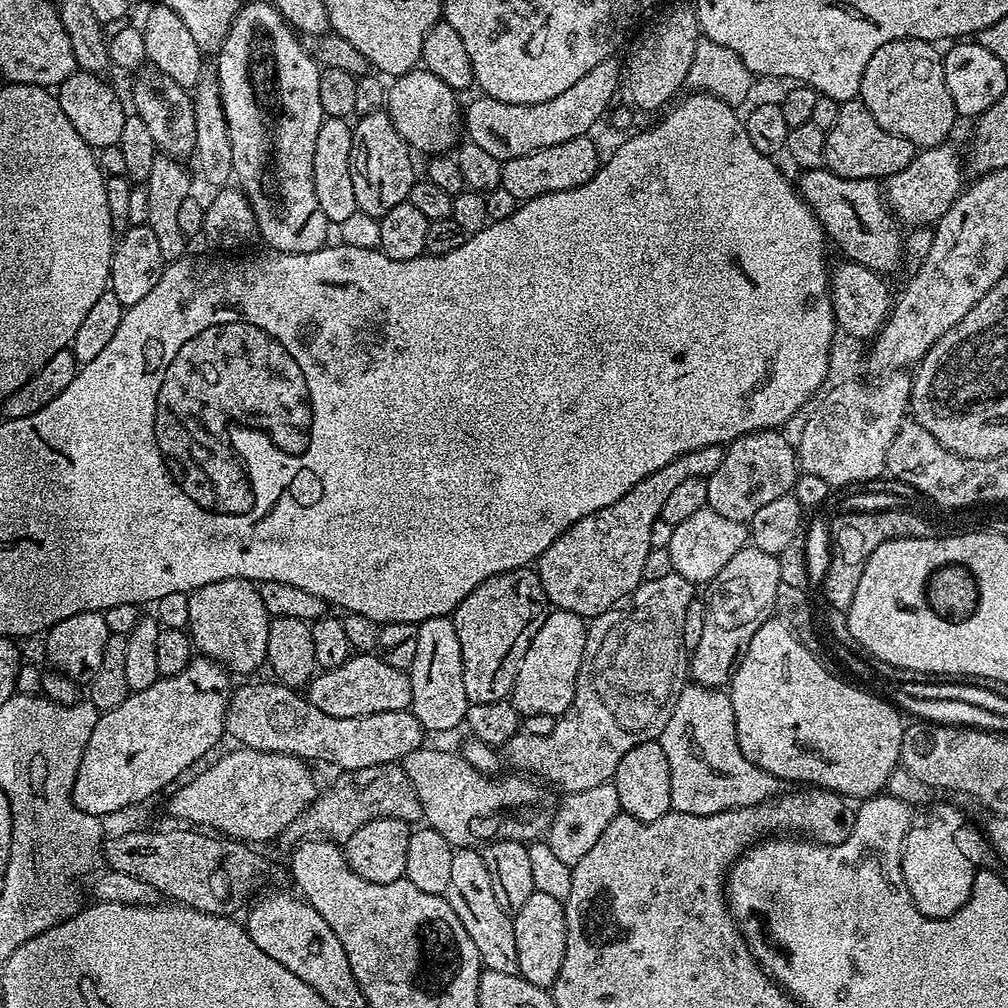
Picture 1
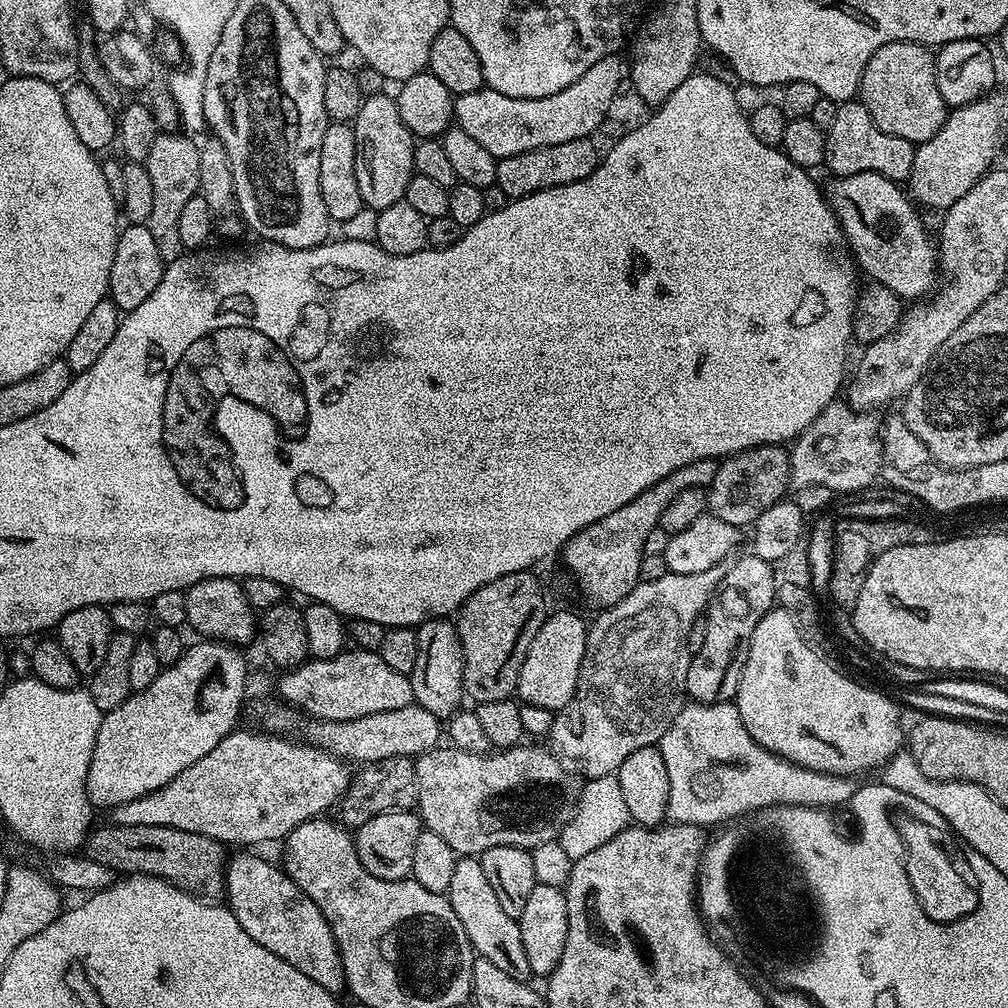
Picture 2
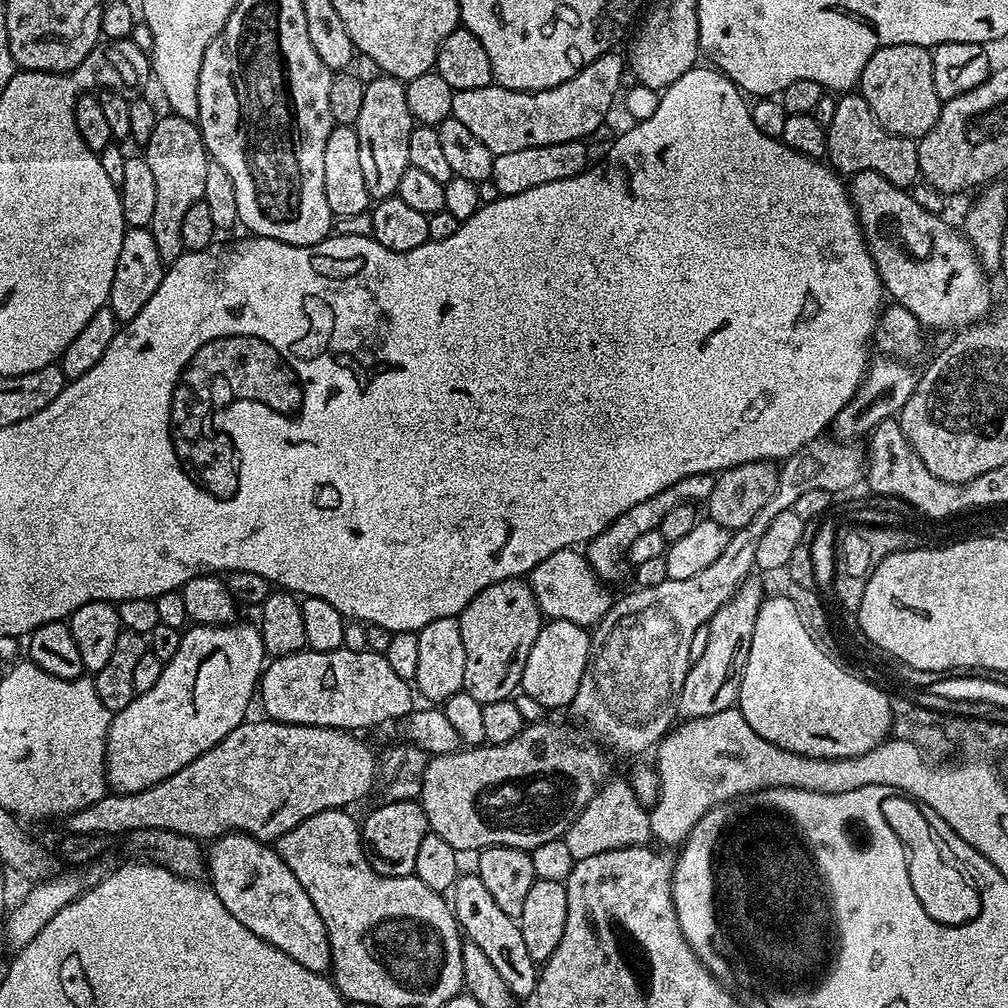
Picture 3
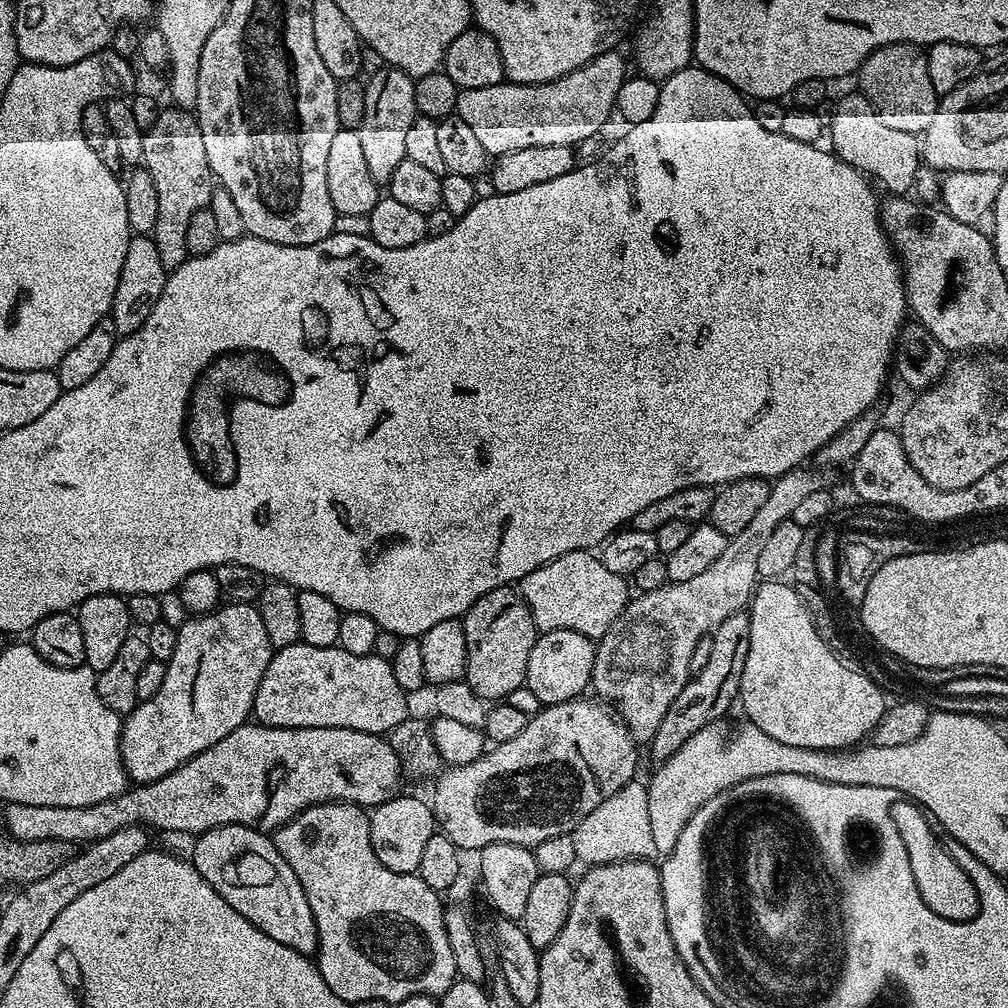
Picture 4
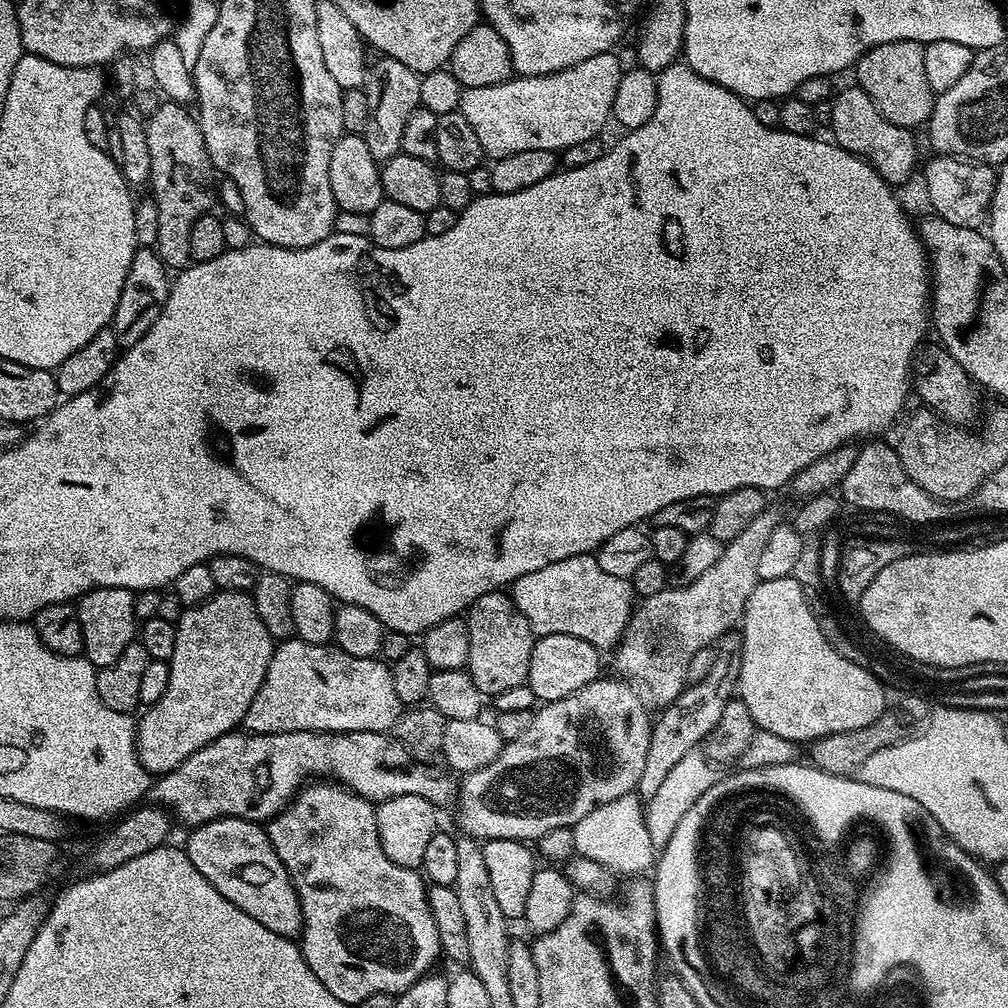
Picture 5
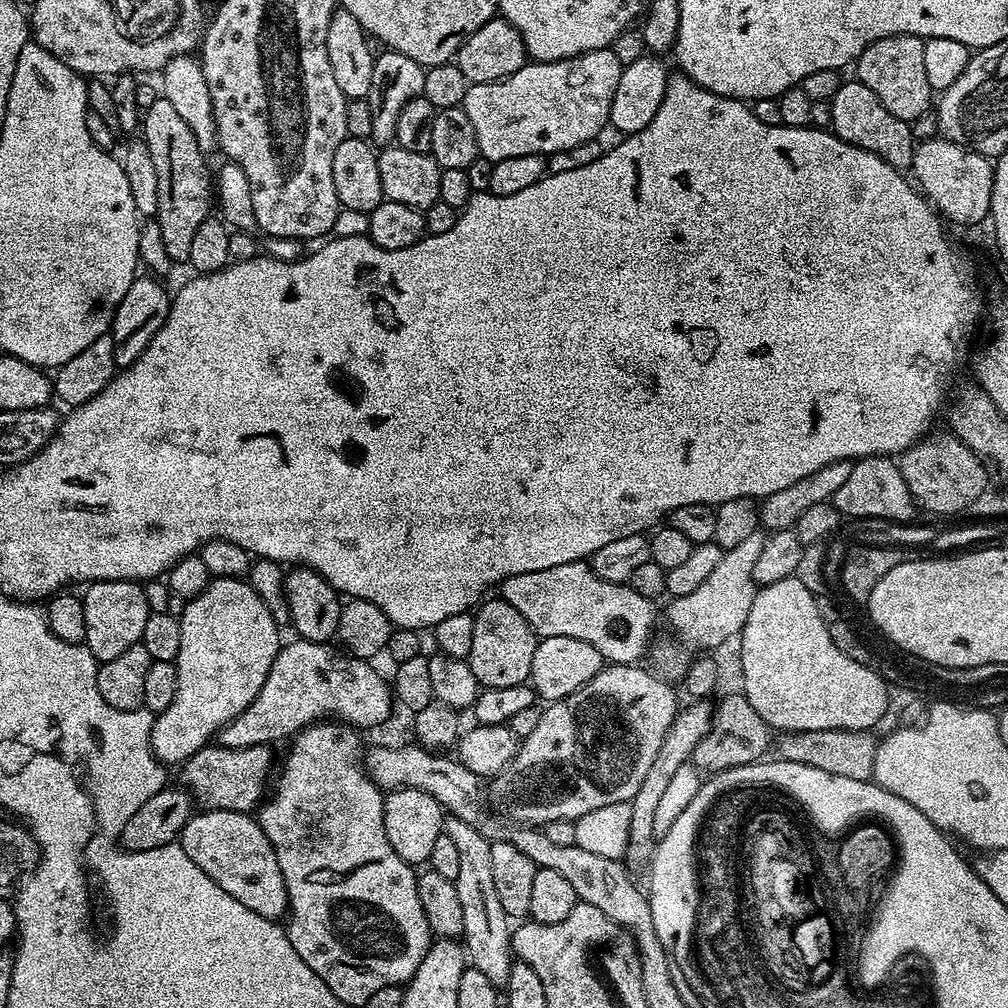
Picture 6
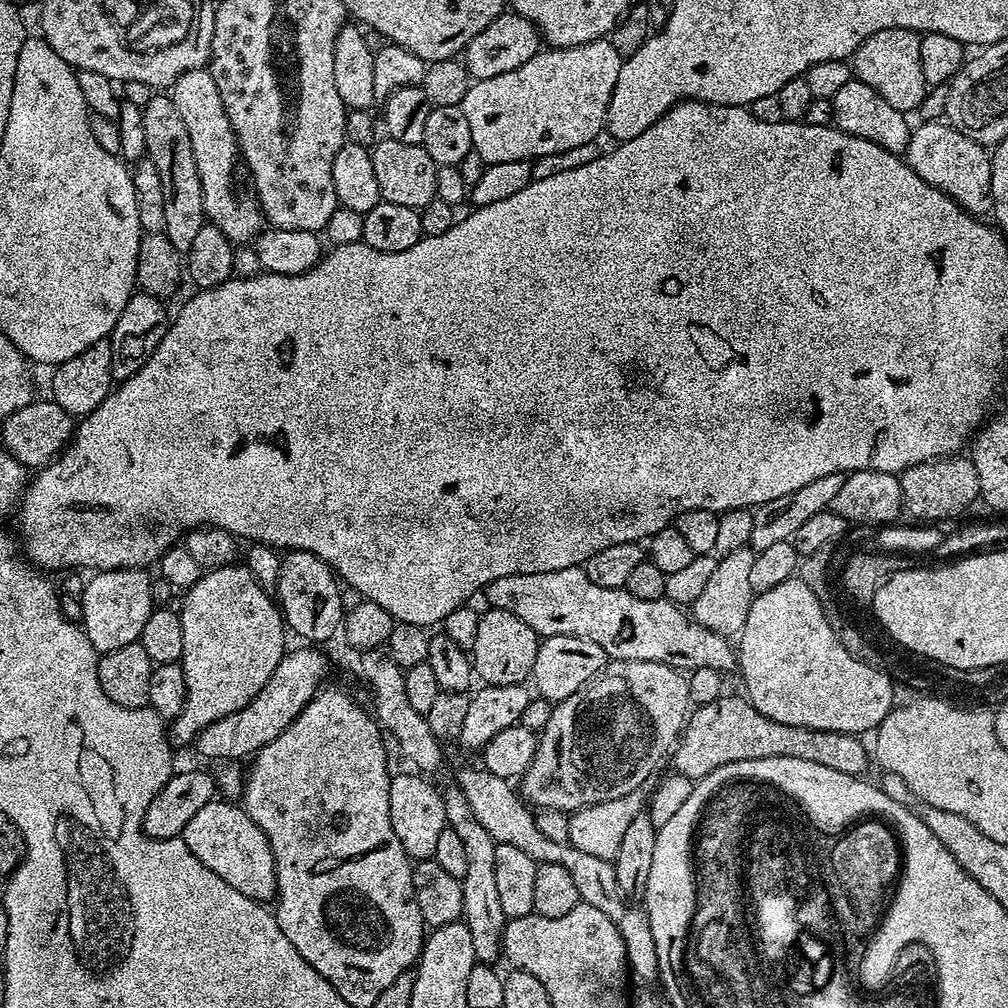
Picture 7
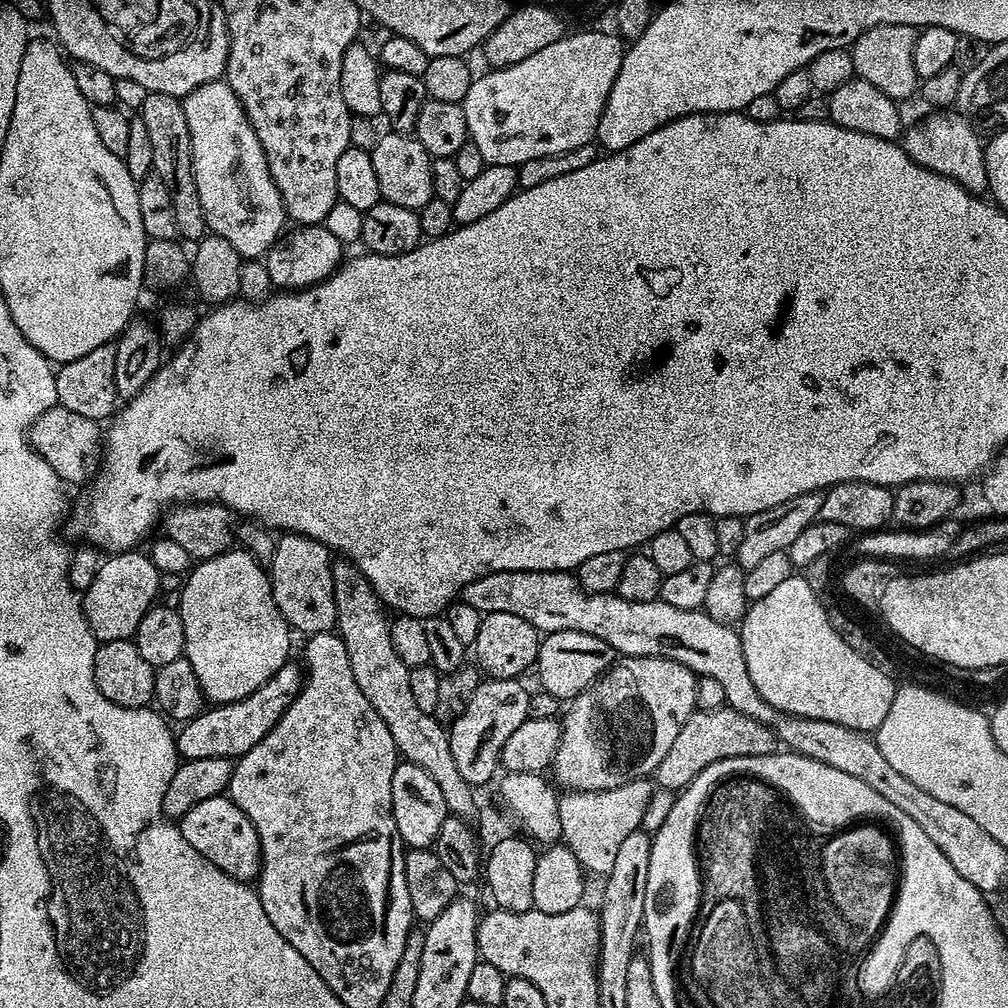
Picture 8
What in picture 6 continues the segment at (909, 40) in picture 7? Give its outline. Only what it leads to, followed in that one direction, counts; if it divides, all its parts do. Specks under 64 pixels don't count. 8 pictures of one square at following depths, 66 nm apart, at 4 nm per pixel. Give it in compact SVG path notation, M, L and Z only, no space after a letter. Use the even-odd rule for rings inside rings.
M910 34L887 36L866 46L866 50L862 50L860 57L854 61L855 79L870 86L870 90L878 94L878 102L882 102L894 118L913 122L933 107L934 93L926 79L924 42L925 37Z

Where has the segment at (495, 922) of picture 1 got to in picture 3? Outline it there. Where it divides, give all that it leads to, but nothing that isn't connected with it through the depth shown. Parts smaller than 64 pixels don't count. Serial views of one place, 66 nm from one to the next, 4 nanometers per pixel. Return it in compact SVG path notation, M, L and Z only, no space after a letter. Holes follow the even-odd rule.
M475 874L461 875L451 889L450 903L461 933L474 942L474 946L479 946L482 954L486 954L486 958L490 958L494 970L498 970L498 974L502 974L502 979L506 981L506 986L510 986L513 997L535 997L538 979L537 961L532 960L530 953L526 951L526 941L522 939L518 921L510 918L510 914L505 914L495 904L494 897L490 894L489 888L483 884L482 878Z

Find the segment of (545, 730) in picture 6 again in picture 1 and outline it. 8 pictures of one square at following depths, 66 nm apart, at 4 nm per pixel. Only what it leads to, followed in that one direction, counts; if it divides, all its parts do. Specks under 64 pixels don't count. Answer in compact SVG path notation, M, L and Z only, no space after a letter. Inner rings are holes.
M421 746L418 750L414 750L410 754L406 754L403 758L404 769L410 778L410 782L414 786L414 790L420 799L420 805L426 817L427 827L438 830L438 834L442 834L442 838L446 838L446 842L450 842L453 849L457 848L476 848L483 846L493 840L522 840L531 842L541 839L547 833L548 827L554 822L554 814L558 803L557 797L552 797L553 789L545 786L539 779L529 778L524 774L512 774L516 776L504 776L505 774L497 774L493 777L487 776L479 772L474 766L470 766L470 762L466 762L459 754L459 751L452 750L447 752L444 748L428 748L429 746Z

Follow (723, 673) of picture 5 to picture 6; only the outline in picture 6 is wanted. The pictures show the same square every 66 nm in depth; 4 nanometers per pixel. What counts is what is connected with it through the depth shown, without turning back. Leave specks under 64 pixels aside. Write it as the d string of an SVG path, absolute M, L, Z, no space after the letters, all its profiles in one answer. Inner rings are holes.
M696 698L679 709L670 726L666 730L666 738L662 738L662 748L658 750L658 756L654 758L654 766L650 766L646 778L642 778L642 786L638 786L638 794L630 801L630 838L626 842L626 850L622 857L622 863L632 874L647 873L652 863L652 856L656 853L658 838L654 834L654 813L662 793L667 789L668 784L673 780L674 774L679 768L685 767L691 761L695 747L702 742L711 728L713 718L713 705L704 698Z

